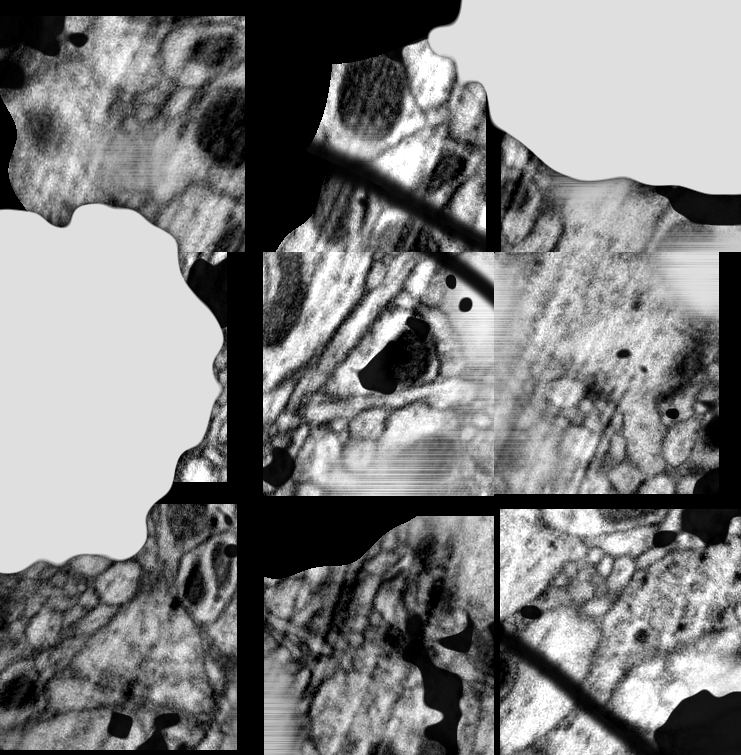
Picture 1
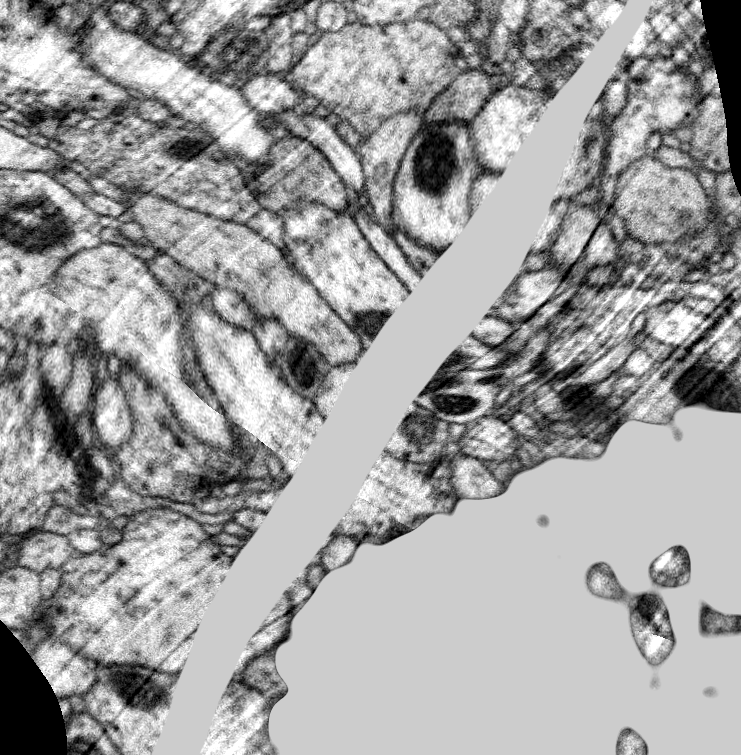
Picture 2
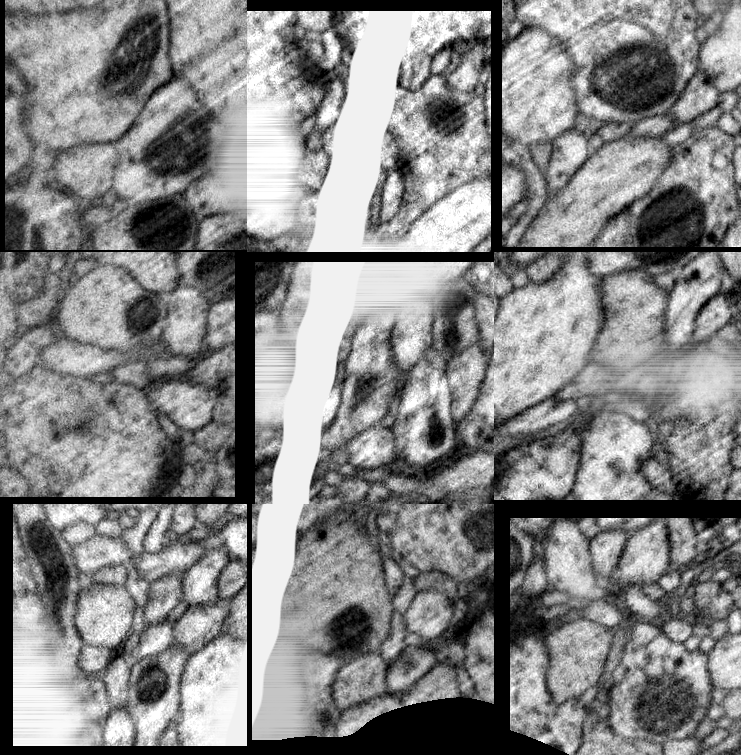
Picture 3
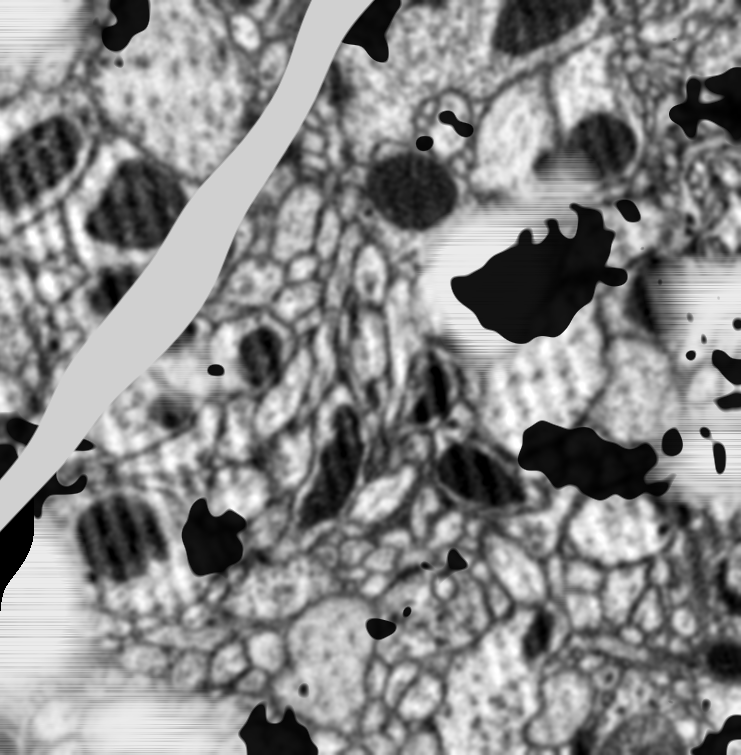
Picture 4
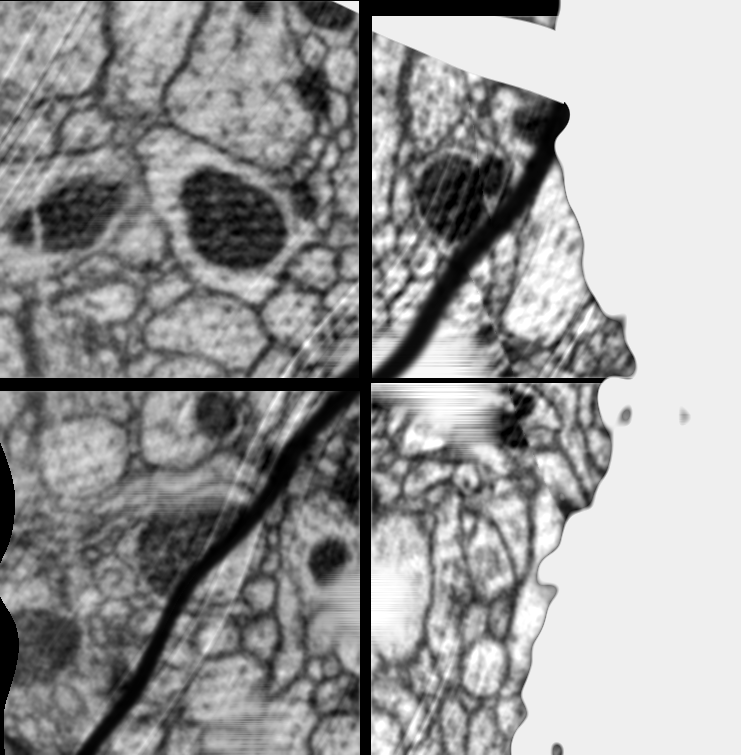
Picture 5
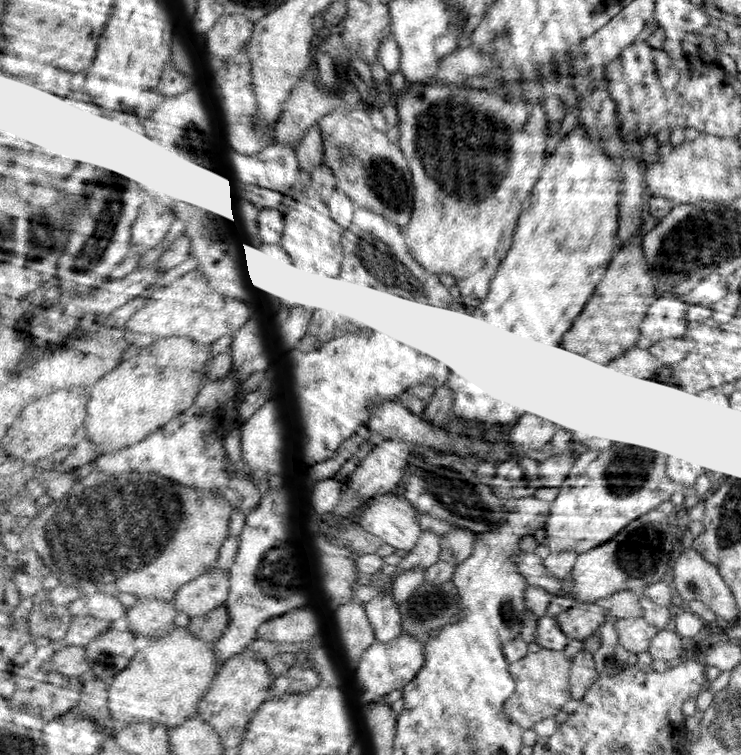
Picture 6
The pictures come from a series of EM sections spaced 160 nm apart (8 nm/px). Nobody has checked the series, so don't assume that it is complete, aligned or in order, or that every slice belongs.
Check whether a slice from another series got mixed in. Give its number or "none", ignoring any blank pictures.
none

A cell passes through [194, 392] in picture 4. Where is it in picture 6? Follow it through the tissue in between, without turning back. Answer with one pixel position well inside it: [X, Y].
[184, 306]

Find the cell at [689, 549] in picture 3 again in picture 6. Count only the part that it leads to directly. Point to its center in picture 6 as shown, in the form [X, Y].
[583, 619]

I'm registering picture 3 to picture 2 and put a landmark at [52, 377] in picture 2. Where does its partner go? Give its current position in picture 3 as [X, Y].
[479, 33]

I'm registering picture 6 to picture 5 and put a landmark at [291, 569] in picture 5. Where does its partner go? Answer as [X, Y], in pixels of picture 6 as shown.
[246, 584]

